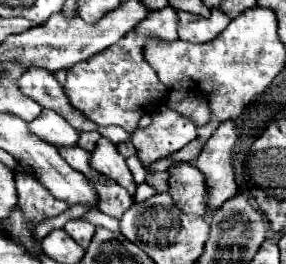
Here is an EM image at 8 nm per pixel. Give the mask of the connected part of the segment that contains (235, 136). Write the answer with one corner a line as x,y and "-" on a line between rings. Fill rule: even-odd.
234,120
222,122
210,136
200,156
196,158
196,168
206,176
210,184
210,210
220,208
238,190
232,154
234,146
240,142
240,130

